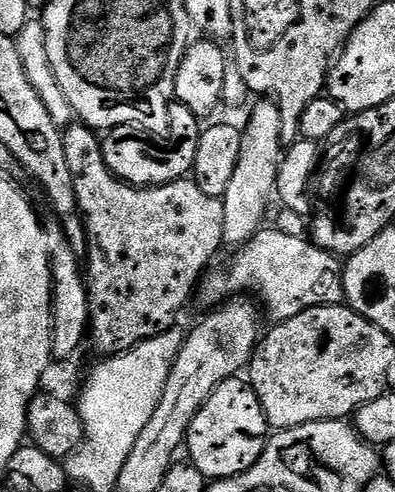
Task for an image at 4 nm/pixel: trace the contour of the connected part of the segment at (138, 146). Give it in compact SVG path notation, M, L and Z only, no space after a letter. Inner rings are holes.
M177 102L174 122L167 137L143 131L140 127L114 127L102 139L104 160L122 182L131 183L134 187L160 187L163 183L173 183L175 179L185 178L191 172L198 157L201 130L201 120L193 111L186 109L186 105Z

